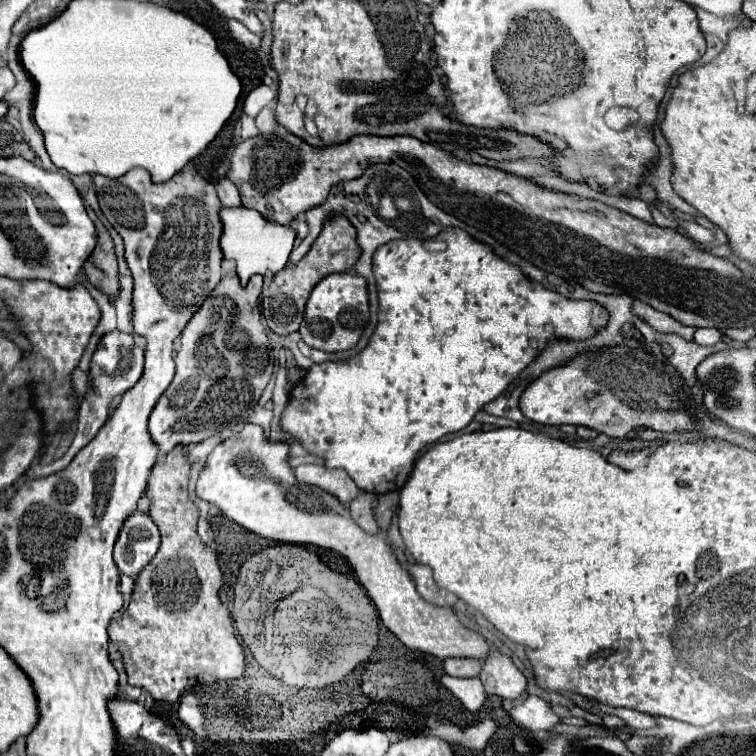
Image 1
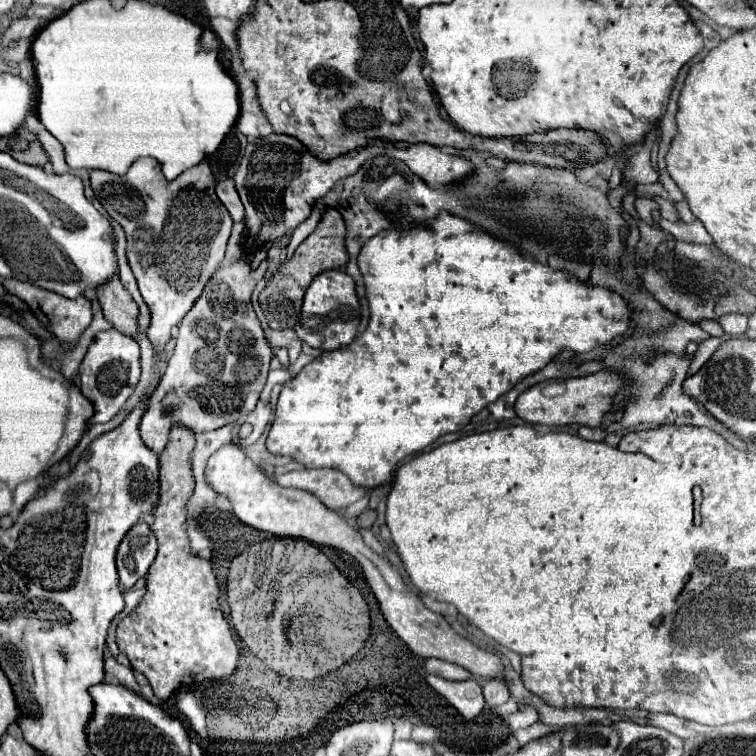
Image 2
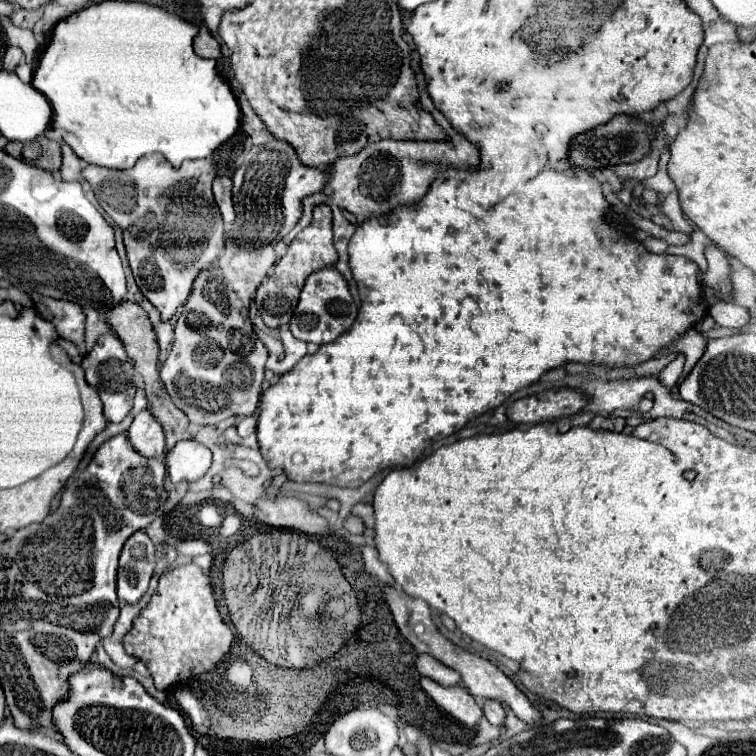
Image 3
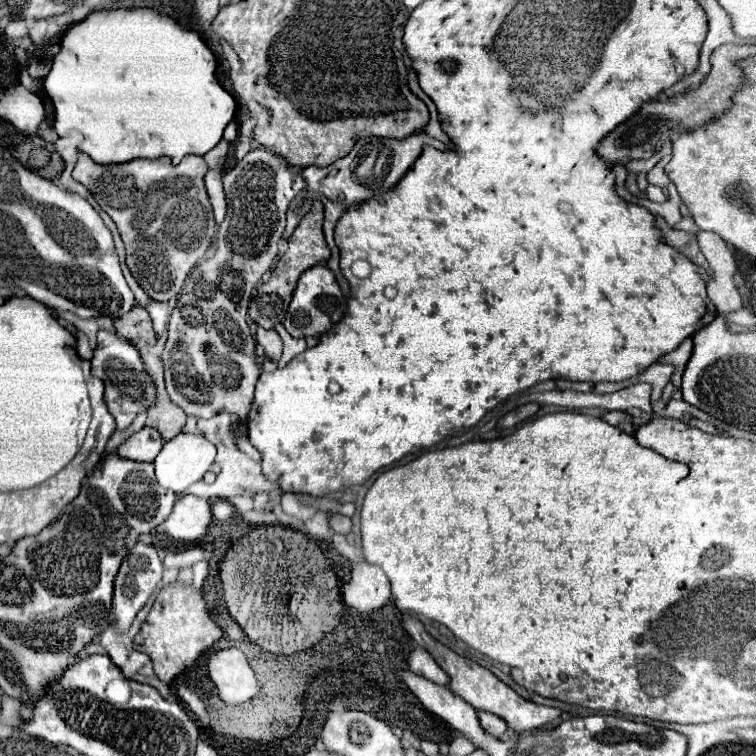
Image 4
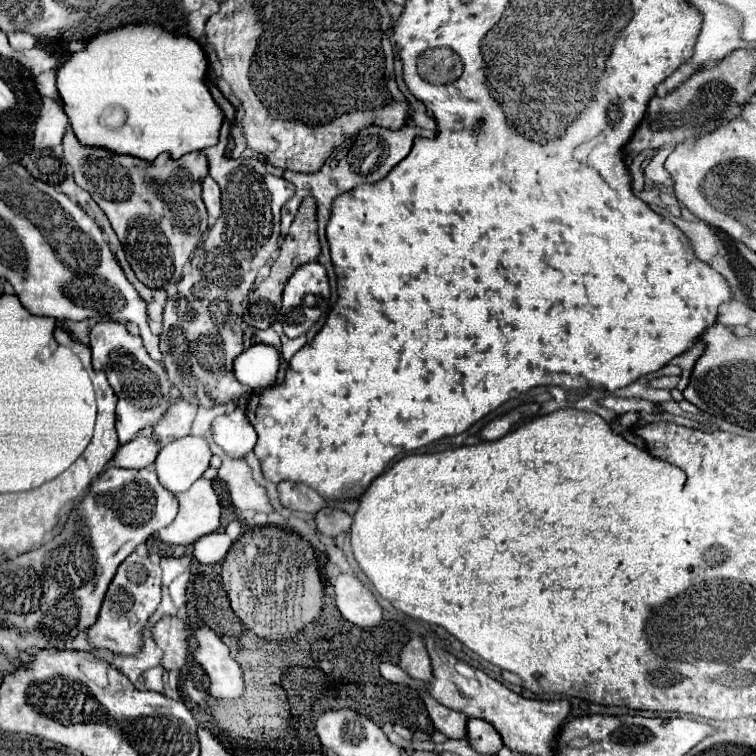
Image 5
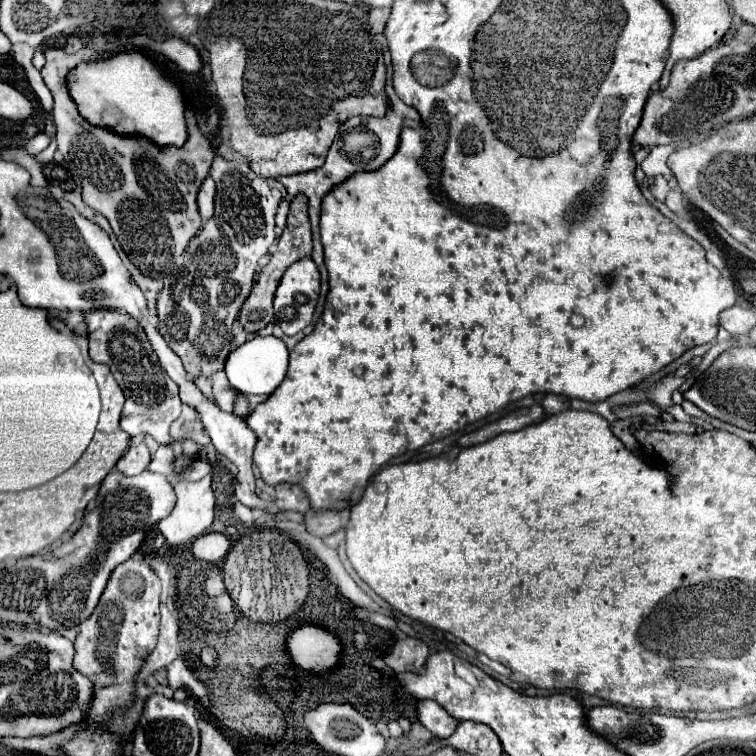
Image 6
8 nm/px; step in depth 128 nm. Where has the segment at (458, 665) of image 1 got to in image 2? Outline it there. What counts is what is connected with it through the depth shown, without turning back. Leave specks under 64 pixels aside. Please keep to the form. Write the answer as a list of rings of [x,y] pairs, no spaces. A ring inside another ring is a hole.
[[[438,658],[426,660],[426,672],[442,676],[446,680],[468,680],[468,678],[472,678],[472,674],[466,672],[464,668],[460,668],[456,664],[450,664],[450,662],[444,662],[444,660],[438,660]]]

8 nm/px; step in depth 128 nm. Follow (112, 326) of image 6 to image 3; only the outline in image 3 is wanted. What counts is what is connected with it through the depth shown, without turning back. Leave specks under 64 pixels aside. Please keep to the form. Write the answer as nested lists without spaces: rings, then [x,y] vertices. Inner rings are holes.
[[[110,332],[102,334],[98,338],[96,346],[84,356],[82,368],[86,370],[88,384],[100,390],[100,400],[102,400],[102,406],[104,406],[104,416],[108,416],[110,422],[122,422],[128,416],[128,412],[132,410],[136,386],[132,382],[134,366],[132,366],[128,354],[124,352],[124,346],[120,344],[118,336],[114,336]]]

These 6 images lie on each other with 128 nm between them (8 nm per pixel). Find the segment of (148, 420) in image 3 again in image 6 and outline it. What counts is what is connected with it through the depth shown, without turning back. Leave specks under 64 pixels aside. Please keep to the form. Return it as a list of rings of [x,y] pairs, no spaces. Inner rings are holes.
[[[140,444],[140,446],[128,448],[128,452],[118,460],[118,470],[124,476],[136,476],[136,474],[144,472],[148,464],[150,464],[150,452],[148,452],[146,444]]]

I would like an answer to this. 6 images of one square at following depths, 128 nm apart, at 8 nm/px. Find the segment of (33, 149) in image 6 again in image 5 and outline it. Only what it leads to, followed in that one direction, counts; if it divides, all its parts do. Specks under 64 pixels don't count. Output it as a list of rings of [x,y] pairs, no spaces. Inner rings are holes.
[[[44,98],[40,116],[36,120],[34,130],[34,148],[36,150],[52,150],[62,142],[62,136],[68,128],[68,118],[64,116],[62,104],[52,98]]]

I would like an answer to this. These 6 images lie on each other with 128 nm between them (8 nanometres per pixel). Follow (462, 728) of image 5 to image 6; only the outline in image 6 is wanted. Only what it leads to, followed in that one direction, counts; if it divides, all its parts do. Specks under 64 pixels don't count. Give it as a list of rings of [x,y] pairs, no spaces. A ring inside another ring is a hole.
[[[420,700],[416,708],[418,708],[418,722],[424,728],[428,728],[436,738],[448,738],[458,726],[458,720],[448,716],[448,712],[432,700]]]

